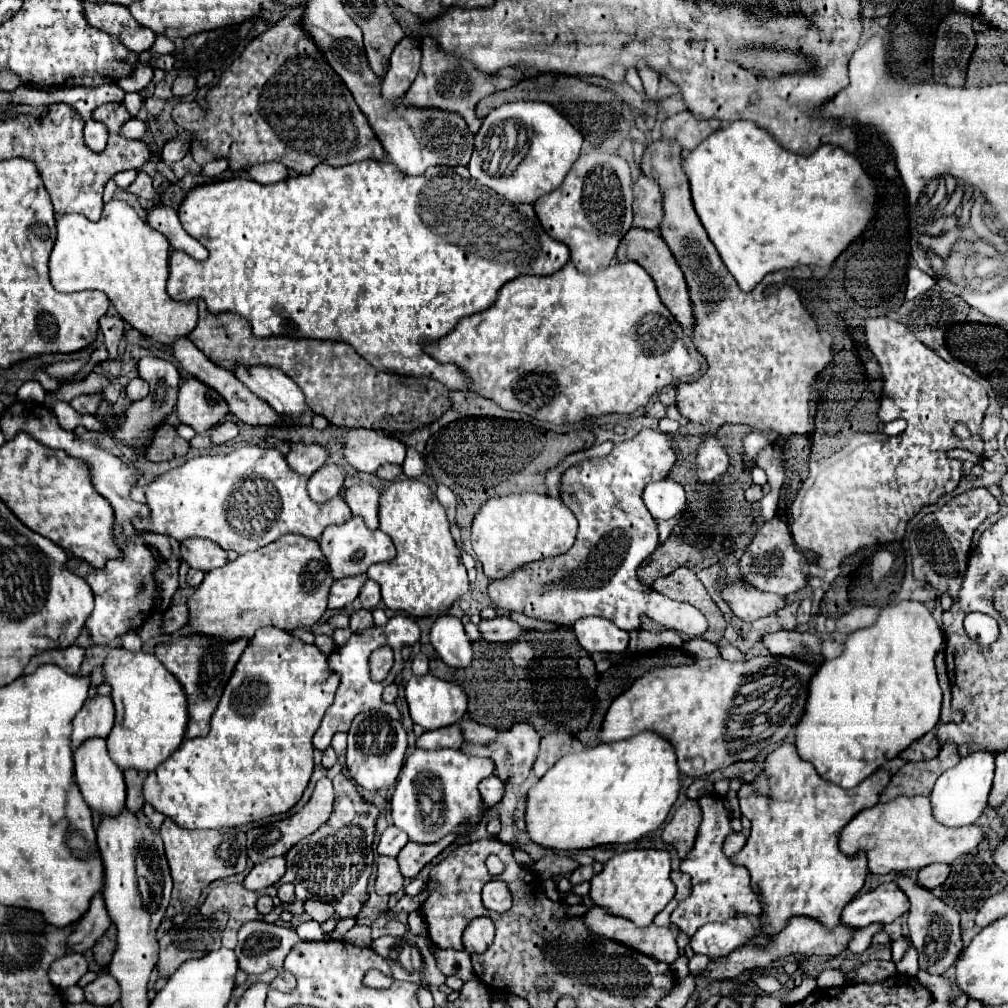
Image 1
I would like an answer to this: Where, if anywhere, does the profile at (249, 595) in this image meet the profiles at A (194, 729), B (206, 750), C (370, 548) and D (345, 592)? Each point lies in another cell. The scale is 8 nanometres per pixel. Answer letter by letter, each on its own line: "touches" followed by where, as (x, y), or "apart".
A: touches (220, 637)
B: touches (270, 625)
C: touches (326, 559)
D: touches (329, 594)

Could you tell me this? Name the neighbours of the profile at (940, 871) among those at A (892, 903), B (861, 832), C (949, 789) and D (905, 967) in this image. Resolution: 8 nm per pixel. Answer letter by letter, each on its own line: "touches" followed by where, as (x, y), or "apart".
A: apart
B: touches (934, 863)
C: apart
D: apart

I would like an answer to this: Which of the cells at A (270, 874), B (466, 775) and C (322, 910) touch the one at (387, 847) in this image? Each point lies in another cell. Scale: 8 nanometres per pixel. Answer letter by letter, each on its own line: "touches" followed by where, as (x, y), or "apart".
A: apart
B: touches (403, 831)
C: apart

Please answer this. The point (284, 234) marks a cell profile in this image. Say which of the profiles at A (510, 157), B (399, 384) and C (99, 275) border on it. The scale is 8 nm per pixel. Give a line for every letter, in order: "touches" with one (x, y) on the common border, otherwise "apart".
A: touches (495, 191)
B: touches (320, 340)
C: touches (166, 287)

